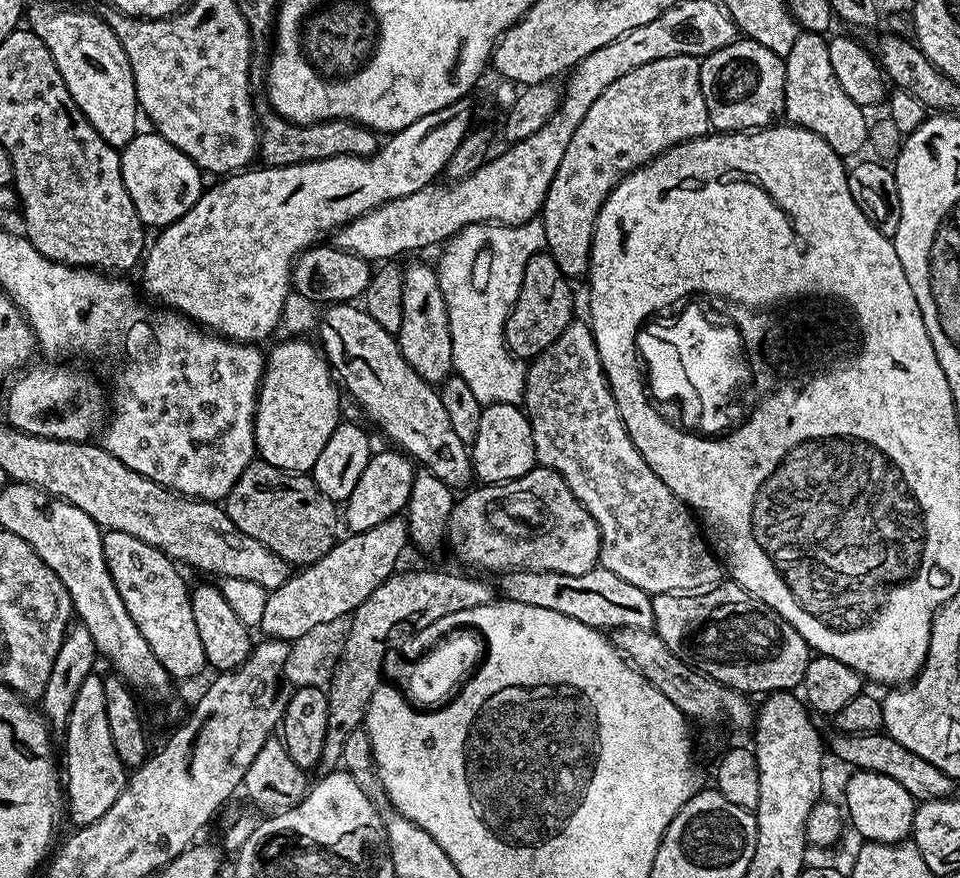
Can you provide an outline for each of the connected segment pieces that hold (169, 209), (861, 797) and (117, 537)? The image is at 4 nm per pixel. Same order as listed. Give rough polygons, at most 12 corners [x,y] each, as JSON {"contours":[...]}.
{"contours":[[[155,130],[120,152],[140,221],[163,230],[196,205],[202,169]],[[851,773],[843,807],[869,844],[912,835],[918,802],[894,778]],[[104,532],[114,586],[169,676],[205,670],[190,588],[166,553]]]}

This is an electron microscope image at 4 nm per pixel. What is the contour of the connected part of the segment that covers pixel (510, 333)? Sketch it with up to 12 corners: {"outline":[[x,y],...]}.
{"outline":[[547,254],[526,262],[504,327],[528,362],[574,319],[569,277]]}

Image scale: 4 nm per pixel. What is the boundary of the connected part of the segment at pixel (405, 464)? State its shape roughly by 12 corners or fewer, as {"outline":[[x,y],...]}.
{"outline":[[377,451],[343,501],[349,533],[408,507],[417,465]]}

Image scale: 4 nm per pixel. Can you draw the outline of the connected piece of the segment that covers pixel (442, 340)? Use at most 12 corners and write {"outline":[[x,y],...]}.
{"outline":[[403,269],[402,358],[427,384],[454,372],[437,269]]}

